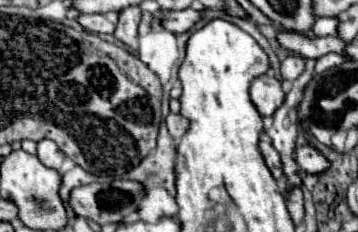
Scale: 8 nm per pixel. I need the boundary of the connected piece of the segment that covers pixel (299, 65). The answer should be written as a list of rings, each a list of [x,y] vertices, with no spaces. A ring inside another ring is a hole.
[[[290,55],[282,61],[282,77],[294,81],[304,71],[304,59],[300,55]]]

